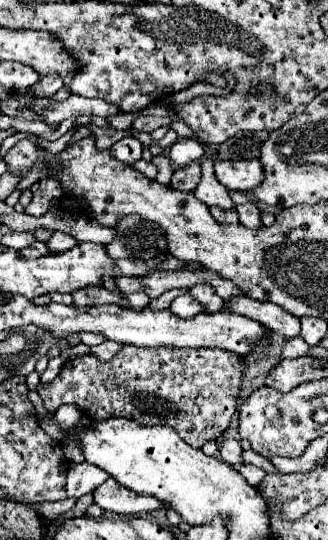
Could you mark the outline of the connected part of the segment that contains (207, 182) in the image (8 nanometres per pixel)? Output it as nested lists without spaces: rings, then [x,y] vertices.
[[[203,160],[201,164],[201,182],[195,190],[195,196],[205,202],[207,206],[219,206],[219,208],[233,208],[233,200],[225,186],[219,184],[219,180],[213,174],[213,160]]]

